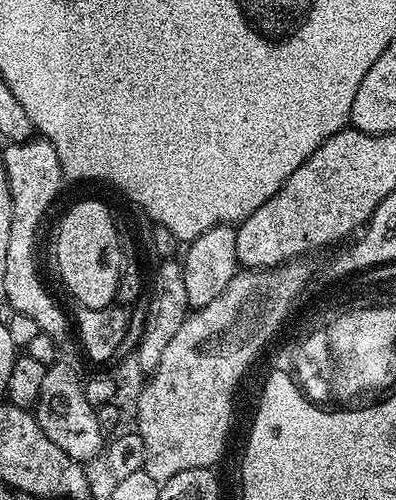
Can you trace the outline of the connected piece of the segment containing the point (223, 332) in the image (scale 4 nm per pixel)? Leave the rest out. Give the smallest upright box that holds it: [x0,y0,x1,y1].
[137,260,310,484]

